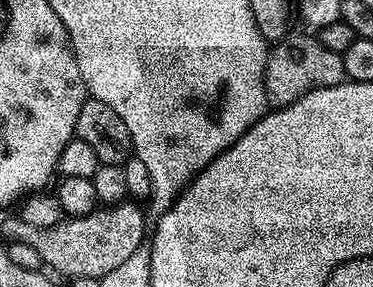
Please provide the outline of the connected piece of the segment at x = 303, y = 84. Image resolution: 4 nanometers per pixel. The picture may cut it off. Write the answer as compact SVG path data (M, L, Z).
M289 34L269 51L264 71L264 89L269 105L285 108L319 88L329 88L345 83L344 57L339 52L322 46L315 35Z

